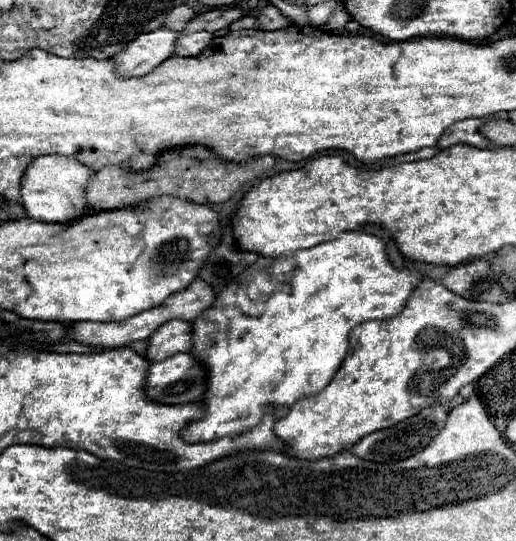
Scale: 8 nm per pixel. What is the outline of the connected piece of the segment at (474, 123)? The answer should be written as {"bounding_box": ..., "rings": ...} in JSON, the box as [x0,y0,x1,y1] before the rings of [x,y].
{"bounding_box":[439,118,489,148],"rings":[[[481,118],[455,122],[455,124],[449,126],[449,130],[445,130],[445,134],[441,136],[439,148],[449,148],[449,146],[459,144],[459,142],[471,144],[471,146],[475,146],[475,148],[487,148],[487,146],[489,146],[489,140],[481,134],[481,126],[483,126],[485,122],[487,122],[487,120],[481,120]]]}

